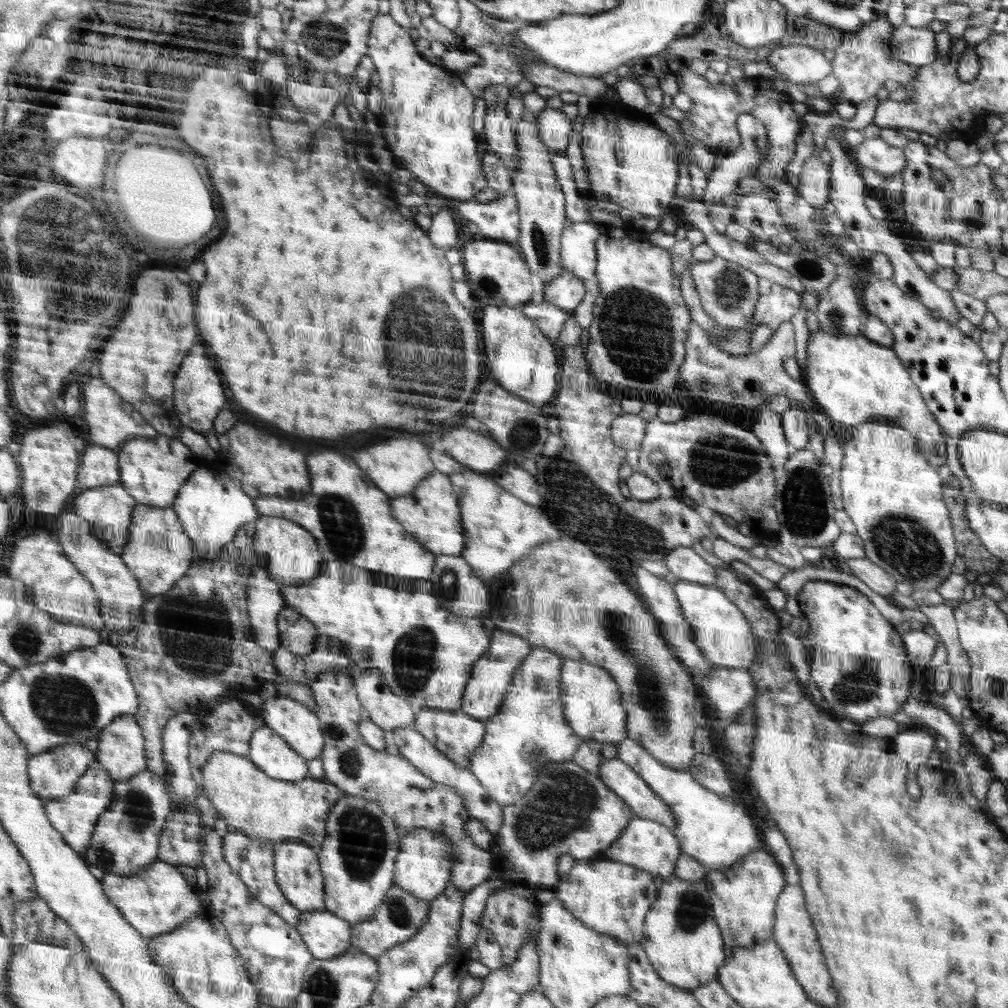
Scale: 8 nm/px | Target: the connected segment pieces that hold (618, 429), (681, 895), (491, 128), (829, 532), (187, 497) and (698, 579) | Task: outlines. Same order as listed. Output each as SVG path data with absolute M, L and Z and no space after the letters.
M623 413L611 424L613 443L627 450L639 449L647 422L646 415Z
M674 874L664 878L659 896L647 912L643 926L645 935L639 941L646 950L647 956L654 965L656 973L663 980L690 992L706 984L716 981L719 976L718 968L724 964L724 943L720 934L718 921L715 919L714 905L711 903L711 893L703 881L682 880Z
M498 104L486 109L484 132L496 158L509 164L518 153L517 132L512 128L512 121L506 114L506 105Z
M806 448L802 450L792 450L787 463L782 472L775 478L775 512L780 526L780 540L776 546L767 546L767 557L794 570L807 566L801 555L802 546L821 547L832 544L841 534L838 524L833 520L835 507L831 500L831 488L826 471L822 469L822 459L815 455L813 451Z
M219 465L212 468L198 468L187 479L173 508L184 520L184 533L195 541L197 556L203 560L220 557L220 548L226 546L238 535L244 524L258 521L256 505L243 488Z
M680 546L665 554L662 564L668 572L682 580L698 584L714 585L716 570L707 564L691 547Z

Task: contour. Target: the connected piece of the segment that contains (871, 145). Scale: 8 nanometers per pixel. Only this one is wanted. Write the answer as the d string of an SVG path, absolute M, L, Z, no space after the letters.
M880 137L864 139L856 148L852 156L859 169L866 167L886 177L902 174L902 170L906 167L902 148L890 146Z

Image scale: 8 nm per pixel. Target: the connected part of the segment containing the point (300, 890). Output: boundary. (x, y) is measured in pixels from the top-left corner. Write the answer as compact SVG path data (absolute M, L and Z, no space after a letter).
M284 842L278 845L275 856L276 882L280 890L284 893L286 900L290 900L292 906L304 911L326 910L325 895L326 882L323 872L318 866L318 856L312 852L311 845L301 842Z

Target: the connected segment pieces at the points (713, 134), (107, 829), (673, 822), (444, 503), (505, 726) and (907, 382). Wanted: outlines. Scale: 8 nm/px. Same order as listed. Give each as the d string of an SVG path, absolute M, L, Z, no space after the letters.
M682 66L681 69L675 74L675 78L678 82L678 91L682 92L692 101L692 106L685 110L685 117L683 121L679 122L680 128L682 128L682 140L684 140L684 148L691 148L693 144L702 142L709 147L710 152L715 156L726 156L735 152L741 144L742 136L739 132L738 120L739 116L750 113L756 120L759 120L764 124L767 130L768 148L766 148L766 155L764 155L764 161L758 165L756 170L756 178L767 185L774 193L775 197L772 197L774 201L779 204L781 210L784 229L786 230L790 224L795 224L796 231L798 233L800 227L804 228L809 222L814 220L814 210L819 210L821 207L815 207L810 204L796 187L794 180L789 178L787 174L787 168L792 162L792 158L796 156L796 139L801 135L802 118L800 118L792 108L793 101L789 97L787 92L780 92L774 84L774 78L755 78L755 79L742 79L734 82L734 86L726 86L722 83L708 84L704 76L699 76L690 70L688 66Z
M150 770L128 781L116 785L115 802L99 820L95 838L85 857L106 873L113 872L122 876L140 874L143 868L159 860L163 832L172 814L173 802L169 786L164 777L156 776Z
M619 758L606 760L600 766L599 776L607 788L616 796L622 797L634 817L648 818L667 825L673 832L677 828L677 818L671 808L662 800L656 792L648 788L649 784Z
M432 472L421 480L412 494L391 498L391 509L395 519L403 526L413 540L425 549L448 556L461 556L465 548L463 526L460 518L459 500L455 495L451 480L443 472Z
M535 647L531 654L523 660L520 672L516 672L516 680L512 680L512 688L508 689L508 700L504 708L500 707L499 714L485 720L487 734L483 744L471 758L469 769L483 785L484 790L494 802L502 806L511 806L519 802L530 790L536 779L536 770L553 761L572 761L581 746L582 738L570 728L562 700L560 700L561 668L564 658L550 649Z
M824 329L814 330L814 333L810 333L806 344L806 364L802 367L803 371L803 383L807 387L808 392L812 401L816 403L820 411L829 417L833 422L837 422L840 425L845 425L848 427L855 427L857 424L869 423L872 421L890 421L891 423L896 423L905 429L908 429L914 436L918 438L918 445L920 450L927 460L937 467L942 467L944 462L946 462L946 449L947 444L944 444L944 437L942 436L942 428L935 416L931 413L930 409L927 407L926 401L923 399L922 393L919 391L918 385L915 381L911 379L910 373L907 371L907 367L899 360L898 354L891 348L881 344L876 341L870 340L864 335L847 335L844 333L829 333Z

